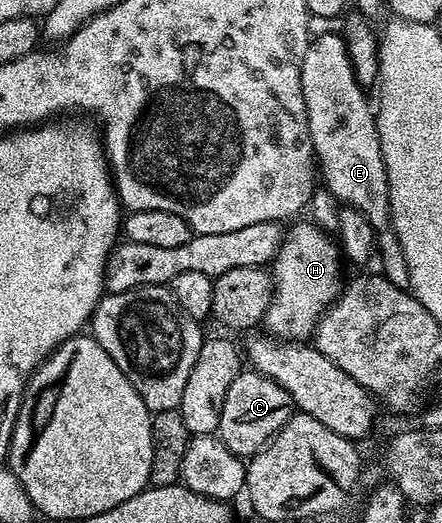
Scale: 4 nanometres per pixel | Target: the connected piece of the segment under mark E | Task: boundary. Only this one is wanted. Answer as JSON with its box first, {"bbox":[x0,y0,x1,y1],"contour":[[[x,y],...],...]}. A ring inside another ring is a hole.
{"bbox":[301,31,409,289],"contour":[[[336,31],[325,32],[322,36],[314,35],[310,39],[307,46],[307,54],[303,54],[303,70],[301,71],[301,85],[303,86],[303,102],[307,102],[307,126],[309,127],[309,133],[311,134],[311,142],[313,143],[313,155],[316,163],[319,165],[319,176],[323,179],[324,187],[329,189],[330,194],[340,202],[342,205],[359,210],[359,214],[363,214],[367,218],[367,222],[371,222],[375,236],[375,248],[379,253],[379,260],[381,256],[381,268],[380,271],[391,281],[395,286],[399,286],[403,289],[409,288],[409,271],[405,265],[405,259],[401,253],[401,247],[397,244],[397,237],[393,235],[393,225],[389,222],[389,187],[387,186],[387,170],[385,169],[385,163],[383,162],[383,154],[381,153],[381,147],[379,146],[379,134],[377,133],[377,117],[375,115],[374,105],[369,104],[369,100],[365,97],[367,94],[366,89],[361,86],[359,81],[356,80],[355,70],[352,68],[351,58],[348,56],[347,46],[345,40],[341,34]]]}

